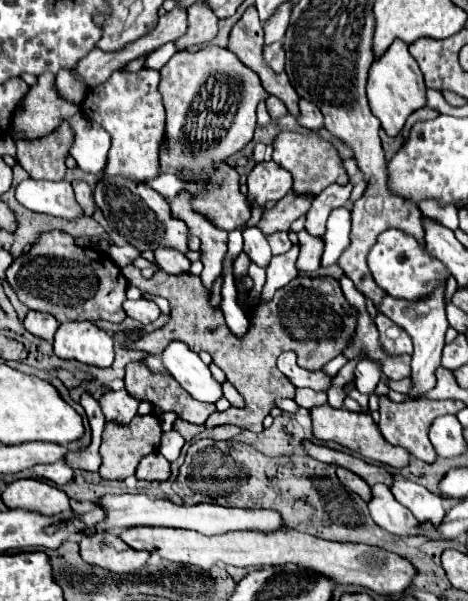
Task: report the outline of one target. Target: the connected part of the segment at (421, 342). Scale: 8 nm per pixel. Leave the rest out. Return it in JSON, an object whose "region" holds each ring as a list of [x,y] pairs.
{"region":[[[444,286],[438,288],[430,298],[424,298],[422,302],[404,302],[404,300],[396,300],[392,296],[386,296],[374,306],[380,314],[388,316],[392,322],[396,322],[400,328],[404,328],[410,334],[410,338],[414,342],[414,352],[412,352],[412,372],[410,372],[412,390],[408,392],[408,396],[410,398],[422,398],[436,384],[436,370],[438,370],[440,358],[442,358],[444,334],[448,330]]]}

